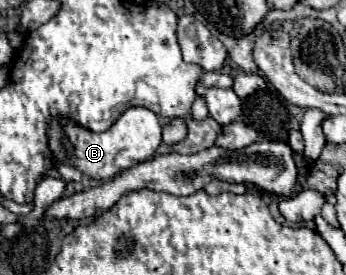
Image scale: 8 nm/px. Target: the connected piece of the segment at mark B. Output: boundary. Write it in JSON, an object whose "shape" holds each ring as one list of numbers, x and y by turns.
{"shape":[[128,108,106,132,84,130,84,126,76,126,72,120,52,118,48,122,48,148,60,164,78,168,82,174,94,180,114,178,122,170,144,162,154,156,156,148,162,142,162,126,154,112,148,108]]}

